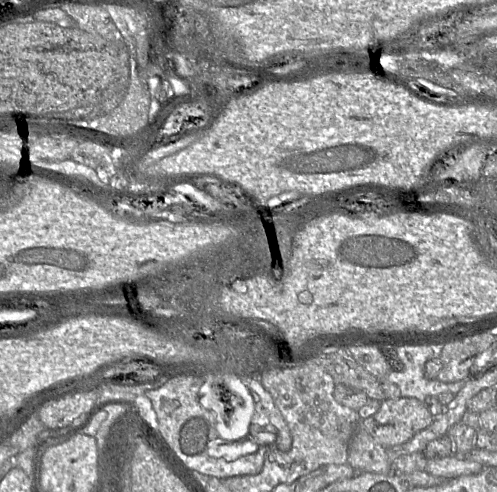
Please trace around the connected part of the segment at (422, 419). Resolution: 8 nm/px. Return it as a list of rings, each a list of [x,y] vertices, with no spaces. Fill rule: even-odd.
[[[416,398],[384,399],[379,410],[361,420],[361,426],[384,448],[400,446],[433,422],[433,416]]]

